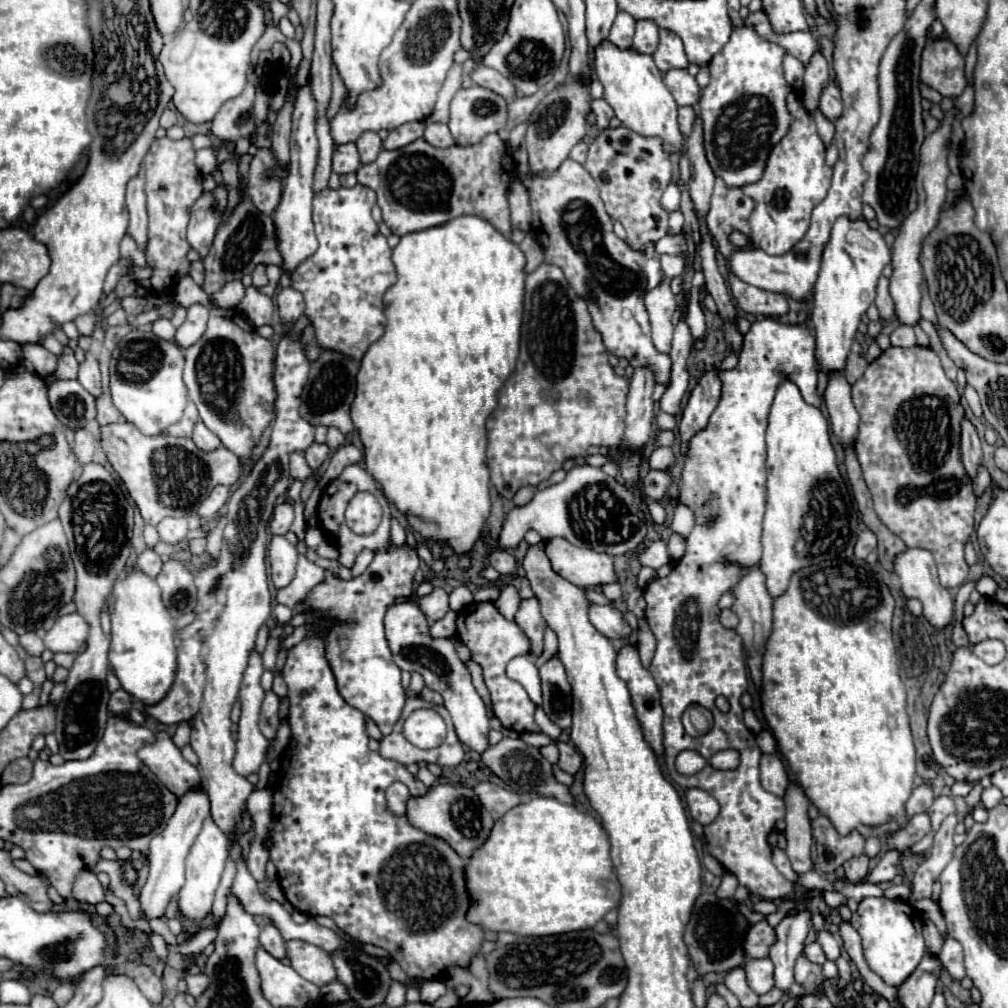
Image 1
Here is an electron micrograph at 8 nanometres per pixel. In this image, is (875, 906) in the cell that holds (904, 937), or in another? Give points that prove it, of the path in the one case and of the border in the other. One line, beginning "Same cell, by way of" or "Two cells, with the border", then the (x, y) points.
Same cell, by way of (881, 927)

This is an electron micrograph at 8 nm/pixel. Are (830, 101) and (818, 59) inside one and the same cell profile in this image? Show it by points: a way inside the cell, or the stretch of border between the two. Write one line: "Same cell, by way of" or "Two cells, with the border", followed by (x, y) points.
Two cells, with the border (817, 109), (819, 107), (820, 97), (821, 94), (824, 92), (825, 86), (828, 86), (829, 82), (833, 80)

